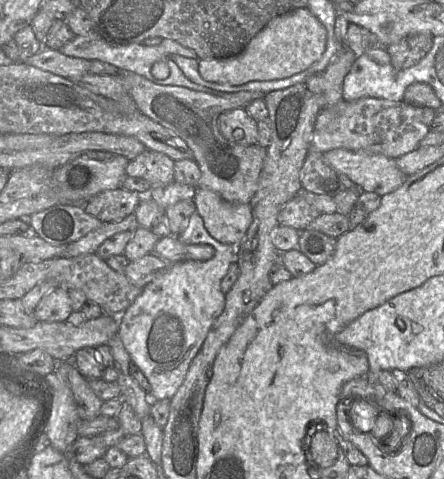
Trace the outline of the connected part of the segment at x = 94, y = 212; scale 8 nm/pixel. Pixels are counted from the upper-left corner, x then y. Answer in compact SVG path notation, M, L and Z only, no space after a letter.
M118 187L106 190L84 203L84 210L103 223L119 221L135 213L141 201L141 193Z

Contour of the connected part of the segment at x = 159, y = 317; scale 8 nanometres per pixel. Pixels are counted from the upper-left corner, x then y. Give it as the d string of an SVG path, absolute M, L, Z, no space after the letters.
M193 213L190 217L189 224L187 228L176 236L181 242L186 244L208 244L211 245L215 249L214 256L206 261L196 261L196 260L185 260L179 261L171 264L166 270L159 273L151 282L146 284L143 287L142 293L135 299L135 301L124 311L124 313L119 317L119 330L118 335L128 352L132 363L134 363L145 375L147 380L151 385L151 390L149 392L149 396L152 401L161 400L161 399L171 399L178 388L183 383L189 366L196 356L196 354L201 349L203 342L205 341L207 334L213 325L214 321L220 316L225 307L225 294L221 291L221 281L228 272L231 263L235 260L235 250L237 246L232 246L229 244L223 244L213 238L207 229L205 228L203 218L197 213Z

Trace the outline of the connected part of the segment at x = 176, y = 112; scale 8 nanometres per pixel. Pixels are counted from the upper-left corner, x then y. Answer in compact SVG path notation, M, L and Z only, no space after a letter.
M126 70L118 74L139 111L183 139L193 152L201 177L199 188L210 189L232 203L250 203L257 191L266 149L258 144L241 145L227 140L219 131L217 120L221 113L234 108L246 108L256 99L264 99L259 91L237 92L238 98L226 99L181 86L160 85Z

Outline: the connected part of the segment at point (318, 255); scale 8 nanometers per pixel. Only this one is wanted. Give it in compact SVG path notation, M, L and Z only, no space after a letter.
M314 229L299 231L298 249L317 266L326 263L334 254L337 239Z

